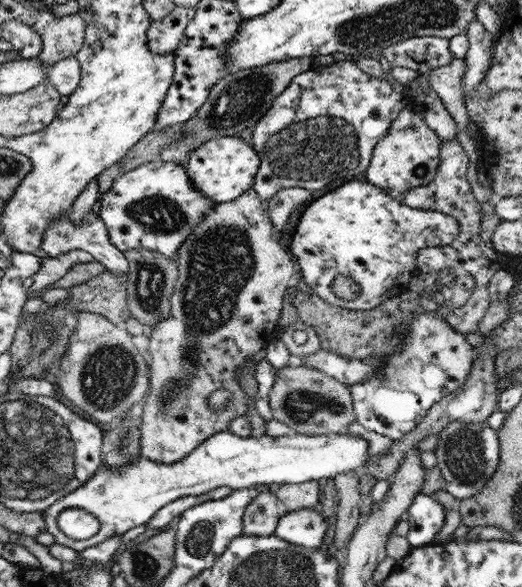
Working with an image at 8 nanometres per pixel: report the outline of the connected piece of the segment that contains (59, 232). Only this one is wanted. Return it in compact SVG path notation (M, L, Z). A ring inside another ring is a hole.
M93 208L89 213L85 213L85 217L81 219L79 225L73 225L71 219L69 219L70 209L67 209L65 213L61 213L59 219L51 221L45 231L43 231L43 239L41 239L41 251L40 254L53 257L59 256L69 252L70 250L85 250L92 254L95 261L99 261L105 265L106 269L117 275L128 275L130 266L127 257L124 255L124 251L119 250L109 239L109 233L107 227L103 222L103 219L98 214L98 210Z

